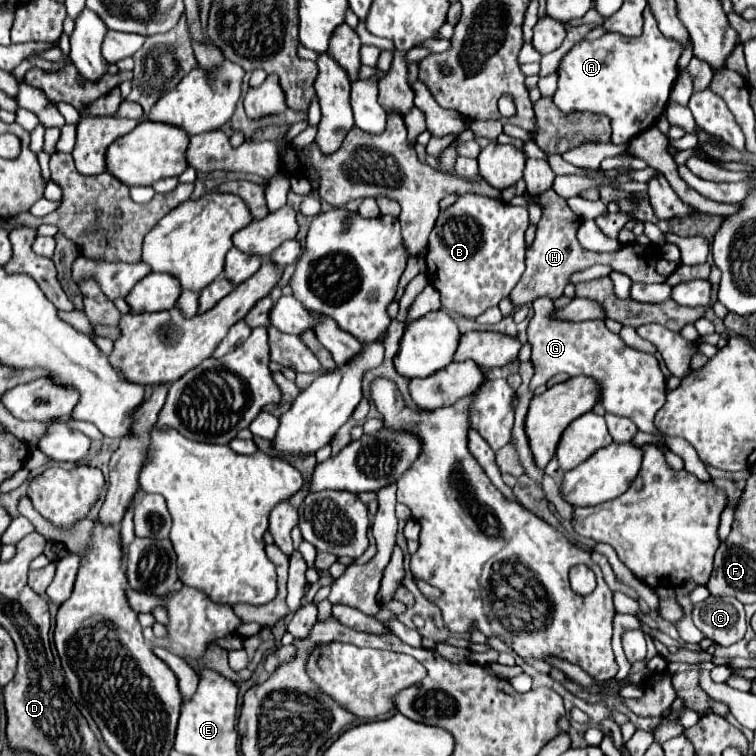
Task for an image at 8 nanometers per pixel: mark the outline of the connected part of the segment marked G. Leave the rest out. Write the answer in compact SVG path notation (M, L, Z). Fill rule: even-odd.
M552 298L534 300L534 316L528 326L528 342L532 344L532 362L536 372L530 380L530 390L538 388L540 384L546 384L546 380L558 372L566 372L568 376L578 376L578 374L592 376L600 384L602 404L606 412L634 420L634 424L642 432L658 434L664 440L664 444L684 460L686 470L690 474L694 474L702 482L708 482L710 476L706 472L706 466L698 460L694 446L690 446L690 442L686 440L670 438L654 426L654 416L664 406L664 400L666 400L664 374L660 372L660 366L654 354L640 352L636 348L626 346L618 334L612 334L606 328L604 320L560 322L550 318L552 310L554 310Z

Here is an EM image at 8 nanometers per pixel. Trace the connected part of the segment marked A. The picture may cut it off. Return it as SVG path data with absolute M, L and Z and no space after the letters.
M650 6L644 10L644 32L640 38L627 38L617 33L607 32L596 40L580 40L572 46L572 50L562 58L558 66L558 90L554 94L554 104L562 112L576 112L576 110L590 110L596 114L606 114L612 120L612 142L624 144L632 140L636 134L648 130L660 114L664 112L668 104L670 90L678 78L678 58L682 54L682 48L664 38L658 36L658 22L654 20L654 14Z

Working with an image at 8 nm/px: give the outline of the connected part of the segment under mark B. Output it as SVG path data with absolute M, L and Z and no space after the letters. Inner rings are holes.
M466 194L440 212L428 238L426 276L440 292L442 306L456 314L476 318L486 308L498 306L524 272L524 232L528 210L494 198Z

